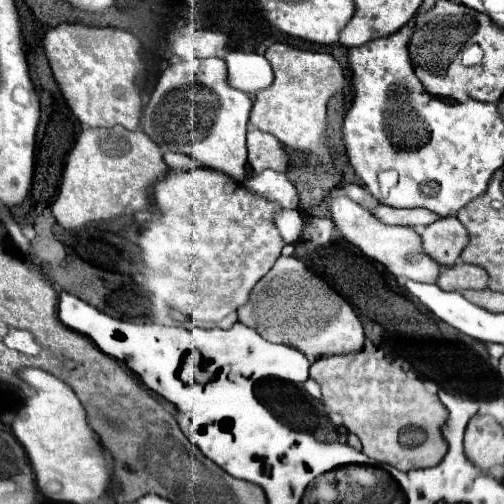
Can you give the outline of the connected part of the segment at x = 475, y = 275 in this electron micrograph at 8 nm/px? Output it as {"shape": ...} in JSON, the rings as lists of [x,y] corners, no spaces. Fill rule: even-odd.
{"shape":[[[456,262],[454,266],[448,266],[442,270],[438,282],[442,290],[482,290],[488,288],[488,272],[480,266],[470,266],[464,262]]]}

